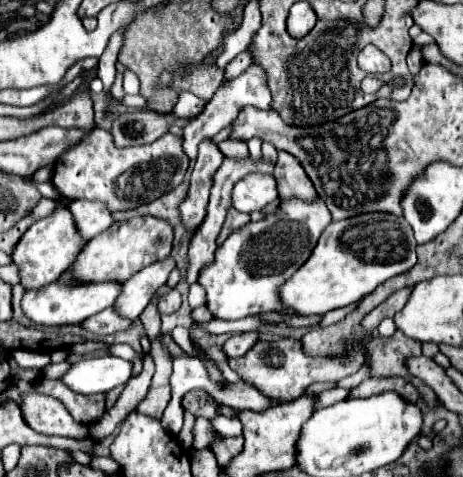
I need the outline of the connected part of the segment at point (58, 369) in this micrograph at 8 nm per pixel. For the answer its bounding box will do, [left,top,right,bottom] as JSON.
[42,362,70,378]

